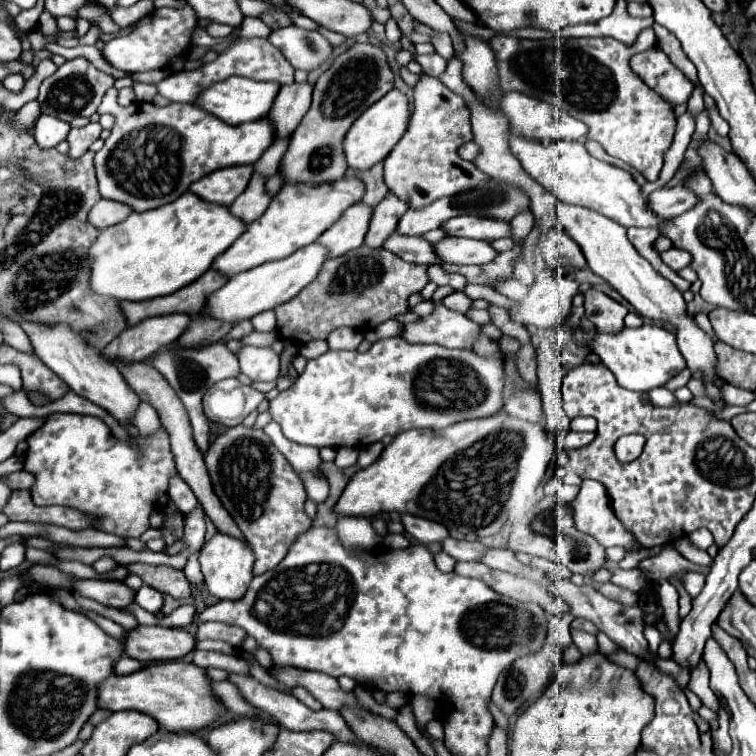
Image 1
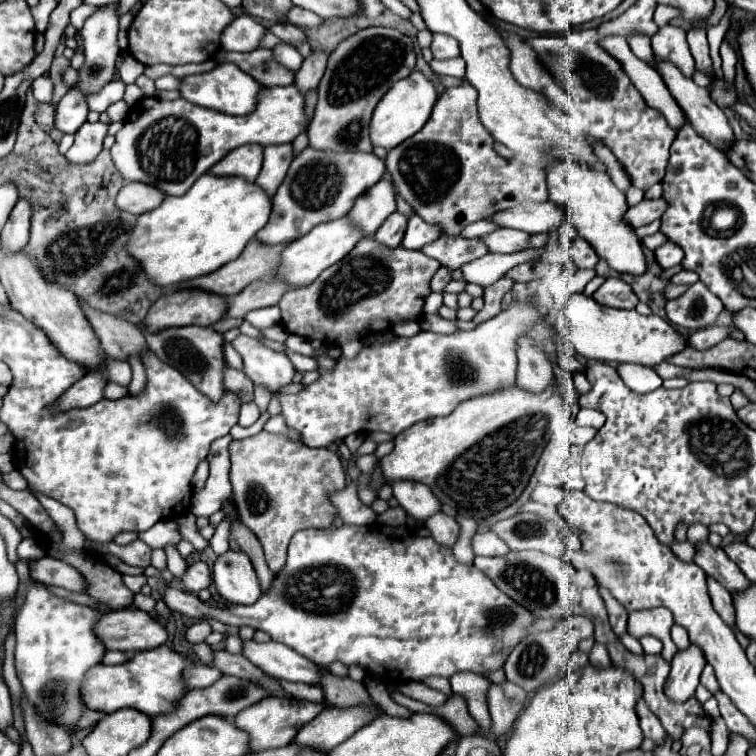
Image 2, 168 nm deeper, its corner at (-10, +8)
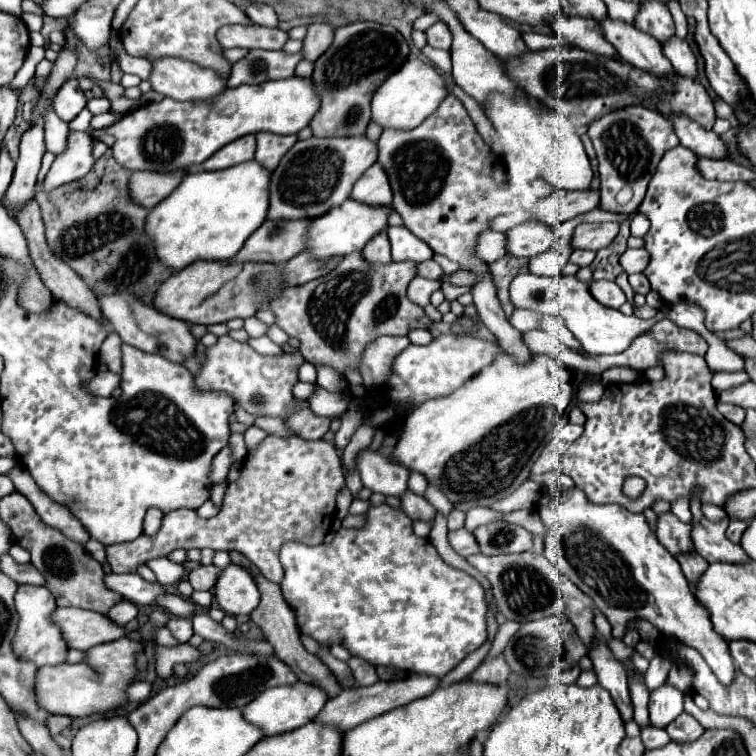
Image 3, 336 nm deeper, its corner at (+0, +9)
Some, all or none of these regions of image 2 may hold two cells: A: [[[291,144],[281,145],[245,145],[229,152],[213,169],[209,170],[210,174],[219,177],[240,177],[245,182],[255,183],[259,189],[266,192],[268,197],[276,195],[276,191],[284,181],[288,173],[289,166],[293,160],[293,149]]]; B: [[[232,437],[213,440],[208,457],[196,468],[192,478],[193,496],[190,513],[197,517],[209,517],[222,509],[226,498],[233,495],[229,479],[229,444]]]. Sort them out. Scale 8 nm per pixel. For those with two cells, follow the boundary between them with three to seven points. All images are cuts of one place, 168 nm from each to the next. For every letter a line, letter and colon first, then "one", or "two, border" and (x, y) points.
A: two, border (264, 147), (262, 165), (255, 178), (255, 182)
B: two, border (205, 458), (208, 464), (207, 478), (202, 488), (194, 492)

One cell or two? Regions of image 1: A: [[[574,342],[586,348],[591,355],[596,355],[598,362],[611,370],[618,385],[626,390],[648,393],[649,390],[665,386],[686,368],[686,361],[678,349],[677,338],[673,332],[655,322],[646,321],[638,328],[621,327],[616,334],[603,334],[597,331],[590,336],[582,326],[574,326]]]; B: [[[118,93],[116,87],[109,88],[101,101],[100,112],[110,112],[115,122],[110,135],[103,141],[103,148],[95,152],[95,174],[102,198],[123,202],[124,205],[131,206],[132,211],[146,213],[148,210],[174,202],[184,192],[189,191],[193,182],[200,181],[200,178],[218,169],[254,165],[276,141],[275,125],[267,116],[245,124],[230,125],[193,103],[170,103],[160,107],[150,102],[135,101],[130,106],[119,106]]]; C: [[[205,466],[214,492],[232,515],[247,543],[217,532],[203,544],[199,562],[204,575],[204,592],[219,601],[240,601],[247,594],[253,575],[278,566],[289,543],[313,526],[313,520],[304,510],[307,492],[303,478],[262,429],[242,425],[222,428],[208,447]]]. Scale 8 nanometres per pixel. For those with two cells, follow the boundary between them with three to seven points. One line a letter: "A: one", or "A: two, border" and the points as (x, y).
A: one
B: one
C: two, border (247, 542), (254, 557), (253, 574)

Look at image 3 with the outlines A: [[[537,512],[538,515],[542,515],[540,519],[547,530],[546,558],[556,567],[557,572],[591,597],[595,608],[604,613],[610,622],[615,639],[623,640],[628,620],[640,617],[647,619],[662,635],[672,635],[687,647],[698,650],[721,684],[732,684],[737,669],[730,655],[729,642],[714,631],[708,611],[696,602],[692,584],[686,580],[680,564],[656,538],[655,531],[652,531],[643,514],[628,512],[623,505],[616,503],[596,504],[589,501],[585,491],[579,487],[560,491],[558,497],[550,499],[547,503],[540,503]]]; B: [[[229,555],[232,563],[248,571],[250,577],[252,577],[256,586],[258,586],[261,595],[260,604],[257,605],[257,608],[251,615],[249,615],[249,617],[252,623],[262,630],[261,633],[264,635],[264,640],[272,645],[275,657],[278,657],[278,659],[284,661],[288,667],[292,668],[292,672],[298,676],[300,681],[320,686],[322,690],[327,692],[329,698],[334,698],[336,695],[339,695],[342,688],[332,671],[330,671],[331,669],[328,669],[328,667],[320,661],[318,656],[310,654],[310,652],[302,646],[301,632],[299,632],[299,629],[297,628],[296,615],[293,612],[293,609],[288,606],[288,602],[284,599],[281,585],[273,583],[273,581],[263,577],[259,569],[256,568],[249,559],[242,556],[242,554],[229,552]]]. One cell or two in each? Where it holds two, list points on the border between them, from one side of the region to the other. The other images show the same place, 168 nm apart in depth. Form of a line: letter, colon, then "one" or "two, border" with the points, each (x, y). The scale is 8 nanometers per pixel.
A: one
B: one

